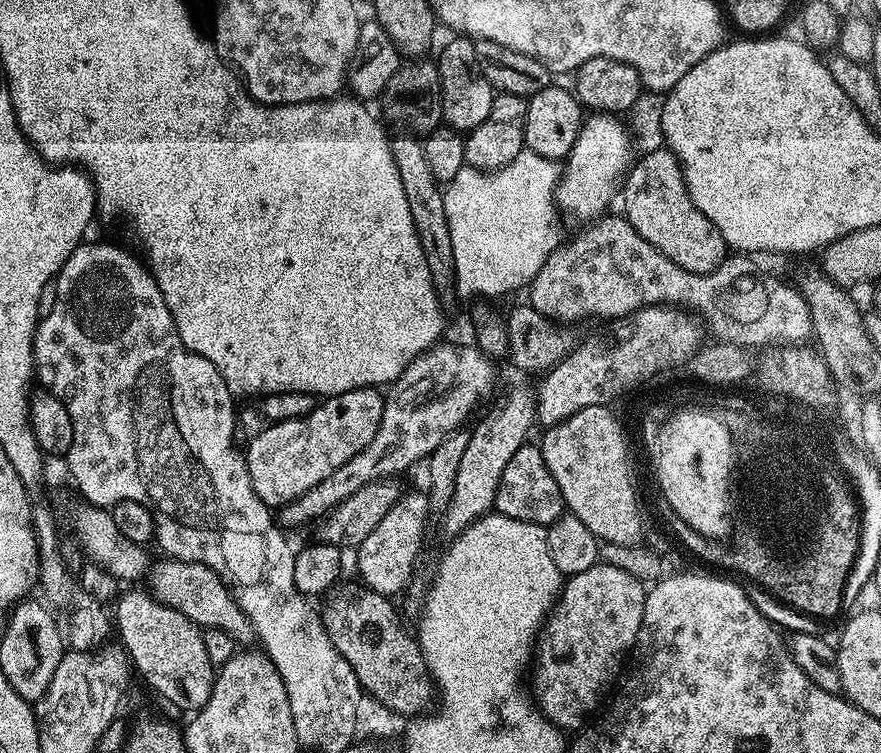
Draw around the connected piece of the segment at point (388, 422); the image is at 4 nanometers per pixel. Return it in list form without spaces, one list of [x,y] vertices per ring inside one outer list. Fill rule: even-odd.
[[[436,344],[414,360],[402,374],[389,385],[385,393],[382,421],[379,423],[378,432],[361,451],[334,470],[333,474],[324,478],[317,486],[311,487],[306,494],[283,505],[277,513],[277,521],[281,527],[292,528],[300,526],[312,518],[321,519],[327,512],[332,511],[337,505],[360,490],[370,482],[387,479],[401,475],[400,472],[408,469],[418,460],[423,461],[440,445],[449,433],[457,431],[464,426],[468,416],[475,410],[482,397],[492,388],[496,378],[495,363],[489,359],[479,348],[469,345],[464,348],[442,346]]]

